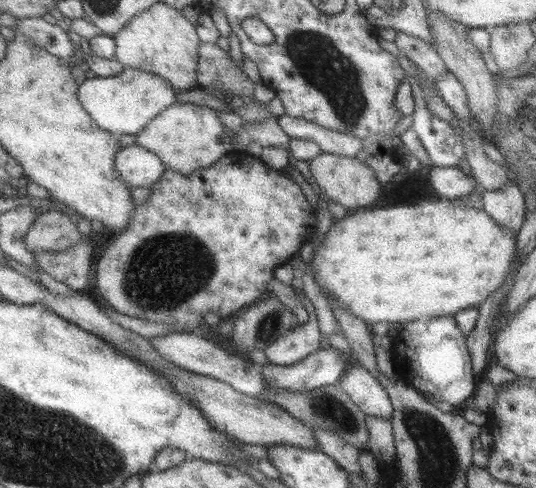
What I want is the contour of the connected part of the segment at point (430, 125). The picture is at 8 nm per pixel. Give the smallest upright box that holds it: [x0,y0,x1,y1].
[410,77,466,167]

